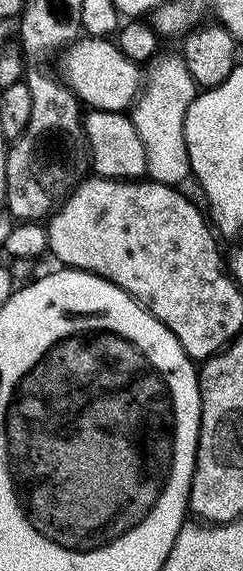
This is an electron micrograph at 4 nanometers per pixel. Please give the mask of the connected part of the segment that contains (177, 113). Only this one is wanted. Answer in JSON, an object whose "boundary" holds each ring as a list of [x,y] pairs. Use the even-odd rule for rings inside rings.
{"boundary":[[[160,54],[150,61],[145,72],[145,83],[133,105],[130,117],[137,126],[137,134],[141,134],[141,142],[145,142],[148,177],[159,184],[180,185],[191,173],[183,123],[196,95],[197,86],[185,66],[182,55]]]}

